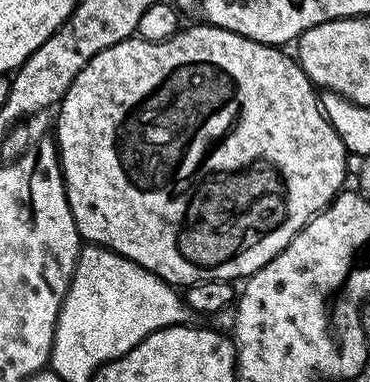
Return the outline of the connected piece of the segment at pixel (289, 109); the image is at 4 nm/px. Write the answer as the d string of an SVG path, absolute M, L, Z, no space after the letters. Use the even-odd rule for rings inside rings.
M199 22L196 28L186 28L161 42L138 38L122 40L109 46L109 50L101 50L101 54L94 56L85 70L77 74L57 108L59 126L55 136L63 167L63 181L67 183L67 201L79 235L87 244L111 248L172 286L190 286L203 280L242 281L277 258L277 254L293 242L295 235L344 191L349 153L343 145L343 137L333 130L327 115L319 107L316 85L292 57L290 60L283 53L286 51L241 34L233 34L224 28L212 28L206 22Z

